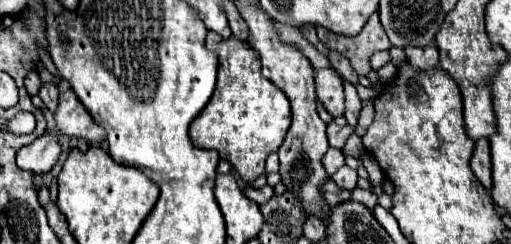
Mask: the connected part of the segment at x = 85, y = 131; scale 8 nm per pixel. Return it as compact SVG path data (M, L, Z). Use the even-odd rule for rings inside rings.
M71 90L59 96L55 124L57 132L69 138L83 138L89 144L99 144L101 140L105 140L105 130L93 122L93 118L87 114L87 110L83 110L83 104Z

